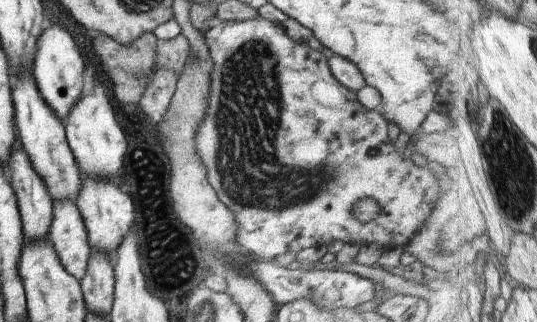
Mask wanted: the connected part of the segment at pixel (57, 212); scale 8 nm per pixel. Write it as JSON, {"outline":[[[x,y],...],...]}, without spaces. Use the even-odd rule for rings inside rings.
{"outline":[[[59,200],[52,204],[53,222],[48,239],[65,270],[80,283],[85,278],[92,251],[85,222],[79,214],[78,206],[71,200]]]}

